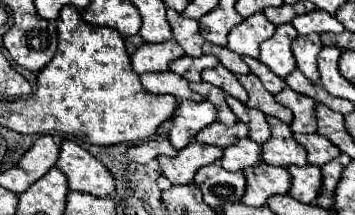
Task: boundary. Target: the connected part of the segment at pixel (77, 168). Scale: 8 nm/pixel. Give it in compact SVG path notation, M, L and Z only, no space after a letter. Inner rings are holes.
M70 139L60 145L56 167L66 175L72 191L86 191L98 197L108 197L114 191L114 177L104 163Z

